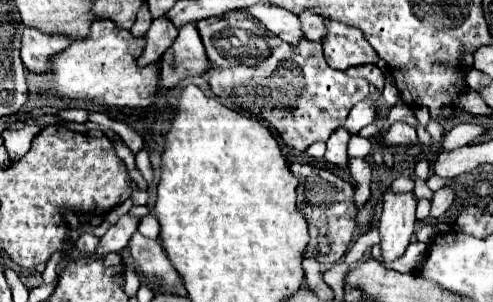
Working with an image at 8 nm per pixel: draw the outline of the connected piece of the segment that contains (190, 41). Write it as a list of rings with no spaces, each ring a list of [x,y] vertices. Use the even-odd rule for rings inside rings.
[[[184,24],[174,44],[162,54],[160,84],[164,88],[174,88],[182,78],[202,74],[206,72],[206,68],[208,68],[208,58],[196,26]],[[168,58],[172,58],[170,66],[168,66]]]

